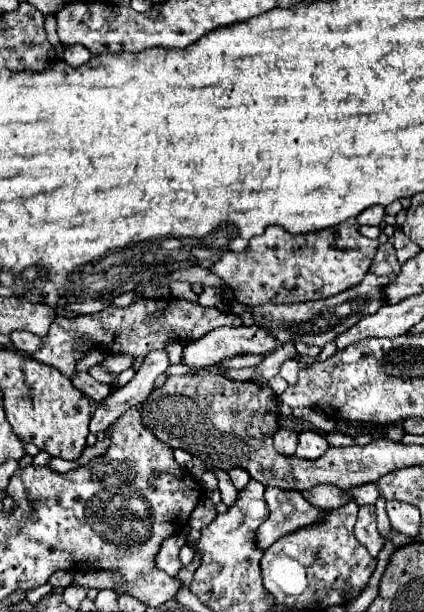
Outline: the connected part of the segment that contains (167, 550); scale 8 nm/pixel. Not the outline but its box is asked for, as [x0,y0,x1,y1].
[157,533,186,576]

